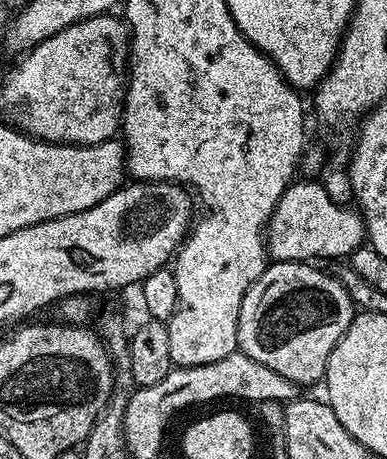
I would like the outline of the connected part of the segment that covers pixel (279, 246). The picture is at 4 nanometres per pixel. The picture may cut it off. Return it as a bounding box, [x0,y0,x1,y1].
[268,180,367,262]

